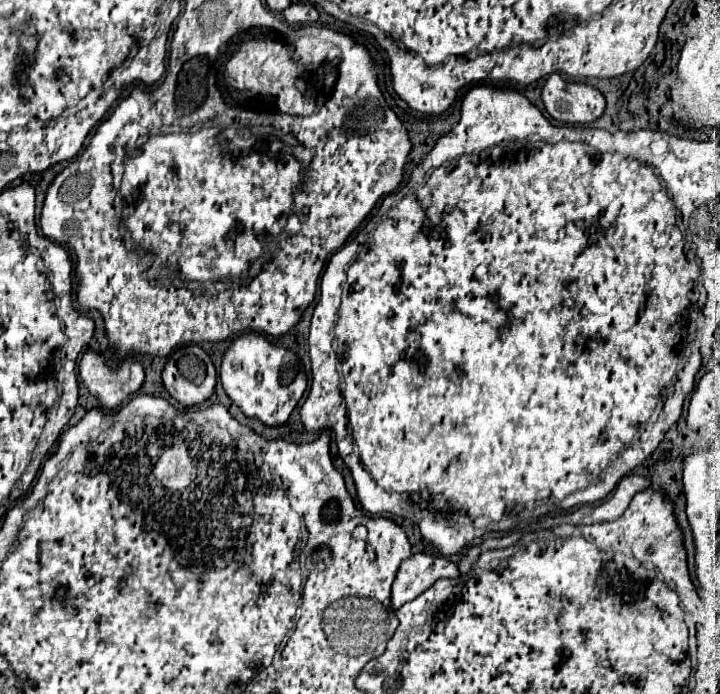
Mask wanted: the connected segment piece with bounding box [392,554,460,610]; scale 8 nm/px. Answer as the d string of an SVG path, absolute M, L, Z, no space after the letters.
M414 554L404 560L398 576L392 584L392 608L398 610L402 604L414 600L418 594L428 590L440 578L458 578L460 570L454 562L442 556Z

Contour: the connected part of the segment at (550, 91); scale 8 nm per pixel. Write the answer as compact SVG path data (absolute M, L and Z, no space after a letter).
M550 74L542 88L546 112L562 124L588 124L604 112L604 96L598 88L568 82L560 74Z

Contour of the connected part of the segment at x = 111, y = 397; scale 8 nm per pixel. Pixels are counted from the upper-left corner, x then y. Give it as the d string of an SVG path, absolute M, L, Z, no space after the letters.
M86 352L80 360L80 378L88 392L106 408L118 408L124 398L136 394L144 382L144 370L134 358L126 358L120 366L106 366L96 352Z

